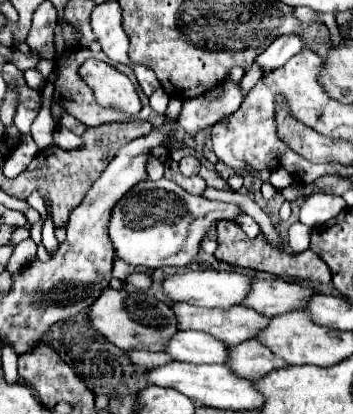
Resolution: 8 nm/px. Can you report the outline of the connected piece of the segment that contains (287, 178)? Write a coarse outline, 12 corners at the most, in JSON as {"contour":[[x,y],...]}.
{"contour":[[283,167],[273,170],[269,180],[286,188],[293,176]]}

